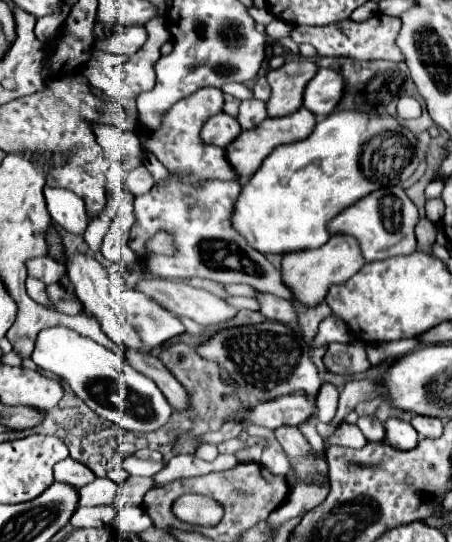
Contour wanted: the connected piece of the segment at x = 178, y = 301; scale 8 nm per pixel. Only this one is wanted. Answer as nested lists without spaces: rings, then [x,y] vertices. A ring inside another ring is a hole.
[[[149,279],[137,285],[141,293],[167,307],[171,313],[179,317],[189,317],[203,327],[219,325],[237,315],[237,309],[225,303],[221,297],[187,285],[185,281],[169,281],[169,279]]]

